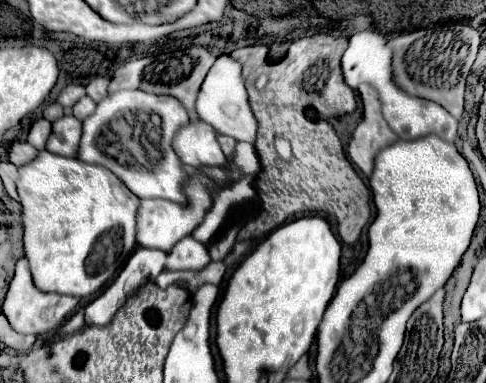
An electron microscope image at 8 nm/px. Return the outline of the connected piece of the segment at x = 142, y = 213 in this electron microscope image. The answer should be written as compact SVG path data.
M191 176L189 184L185 186L185 194L189 198L187 208L181 204L173 204L169 200L141 200L137 208L137 244L145 248L159 248L169 252L169 248L173 248L177 240L181 240L183 236L189 236L193 228L201 222L211 202L209 200L211 190L217 190L217 184L213 184L211 180L205 180L205 176Z

